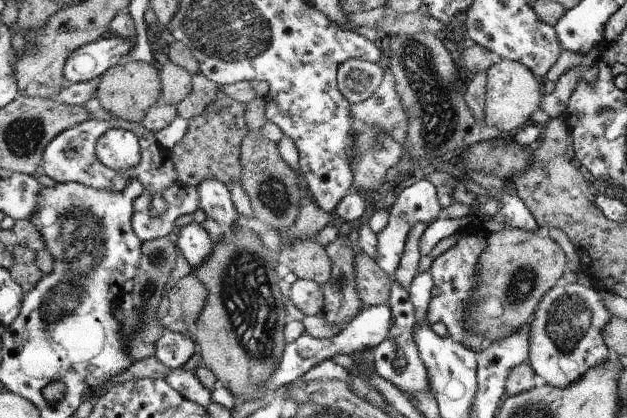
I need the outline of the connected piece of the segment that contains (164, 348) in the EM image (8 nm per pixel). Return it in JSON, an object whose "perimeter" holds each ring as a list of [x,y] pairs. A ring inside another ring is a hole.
{"perimeter":[[[167,331],[157,343],[154,356],[169,368],[181,368],[197,352],[193,334]]]}

